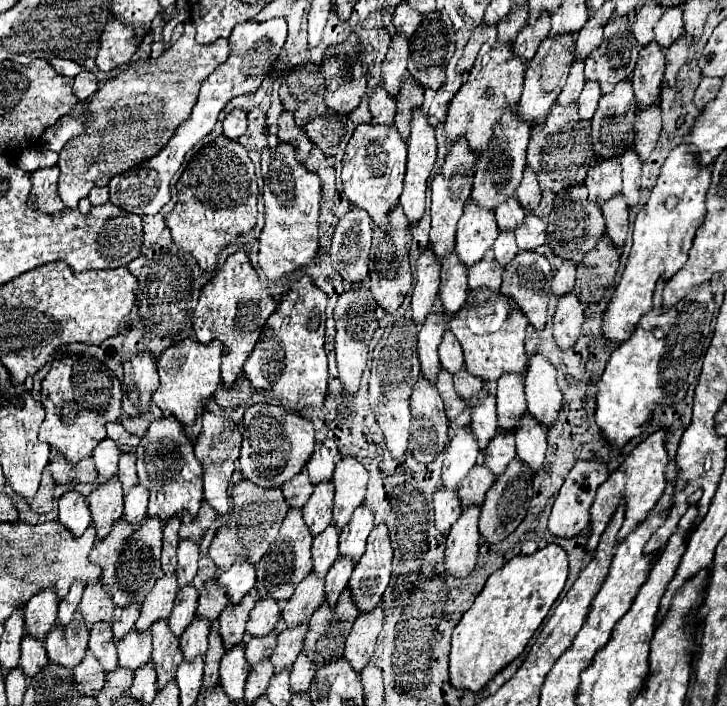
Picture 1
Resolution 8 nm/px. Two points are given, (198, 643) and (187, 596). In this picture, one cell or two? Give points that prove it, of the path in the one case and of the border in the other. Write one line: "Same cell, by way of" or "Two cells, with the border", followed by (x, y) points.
Two cells, with the border (179, 636), (182, 633), (184, 633), (184, 629), (188, 627), (188, 625), (193, 621), (193, 618), (195, 618), (196, 616)

